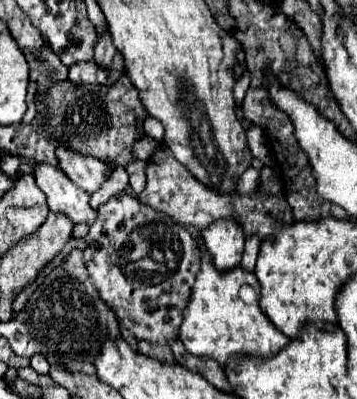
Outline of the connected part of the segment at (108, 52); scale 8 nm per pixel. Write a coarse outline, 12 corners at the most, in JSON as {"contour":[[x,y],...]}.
{"contour":[[98,33],[94,59],[110,71],[110,83],[124,71],[124,57],[110,33]]}

